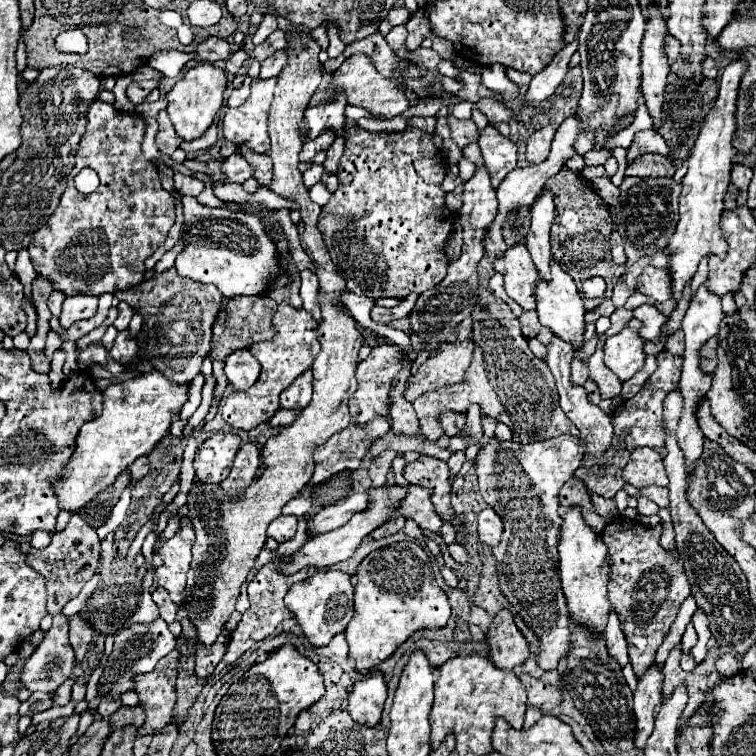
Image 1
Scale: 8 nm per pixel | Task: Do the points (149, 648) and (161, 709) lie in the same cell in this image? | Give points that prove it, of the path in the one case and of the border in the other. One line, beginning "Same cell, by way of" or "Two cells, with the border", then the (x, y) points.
Two cells, with the border (136, 691), (136, 676), (152, 672), (152, 670), (156, 668), (158, 662), (162, 658), (165, 658), (170, 652), (172, 652), (172, 650), (177, 649)

